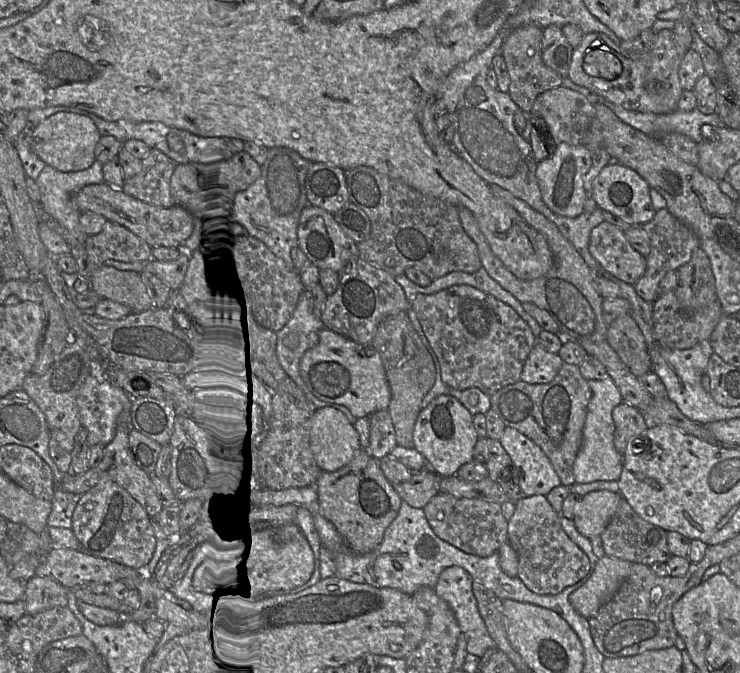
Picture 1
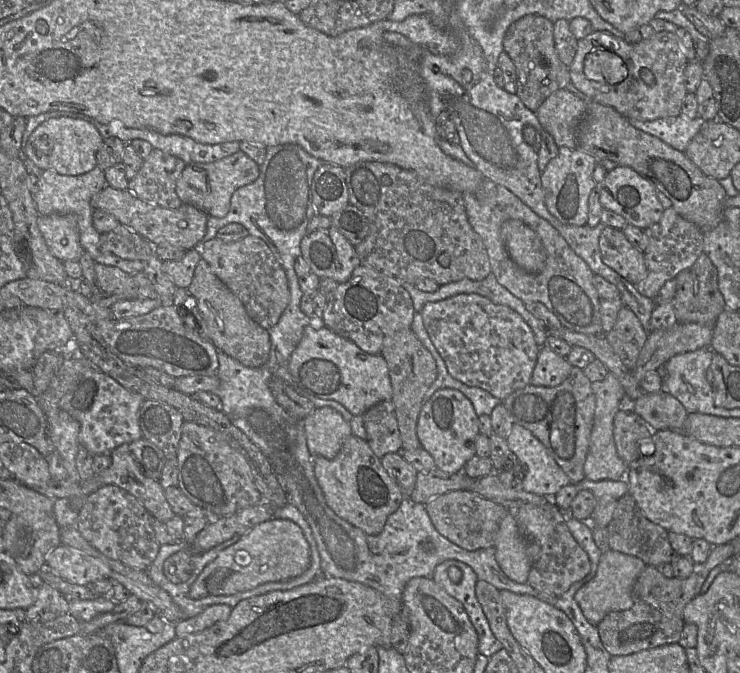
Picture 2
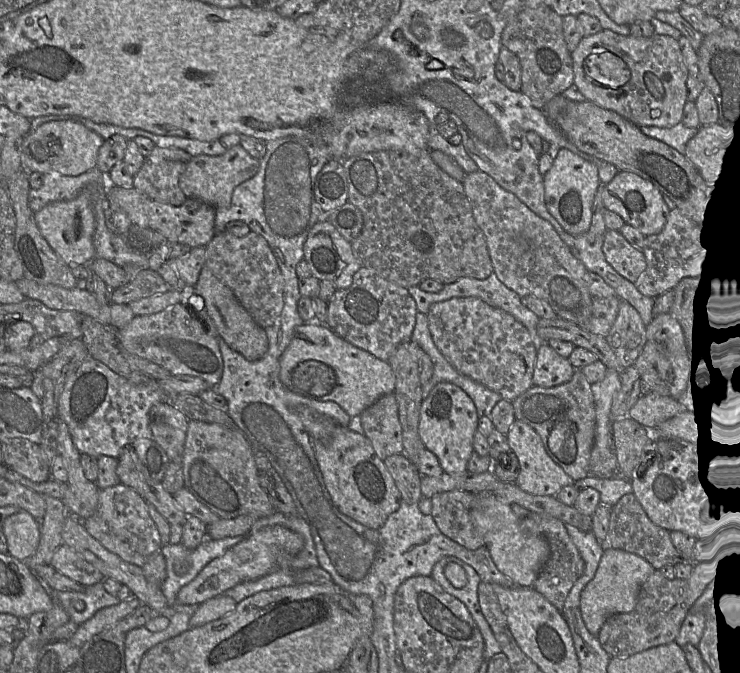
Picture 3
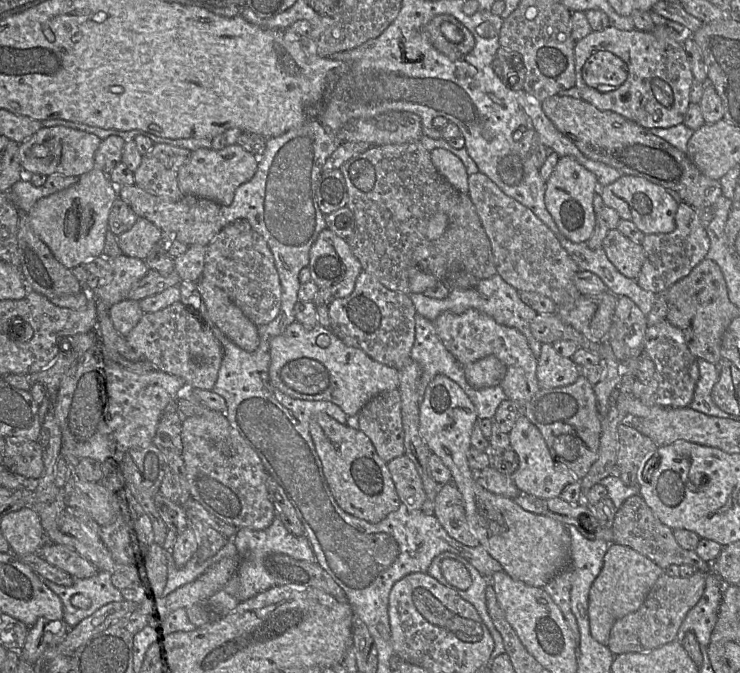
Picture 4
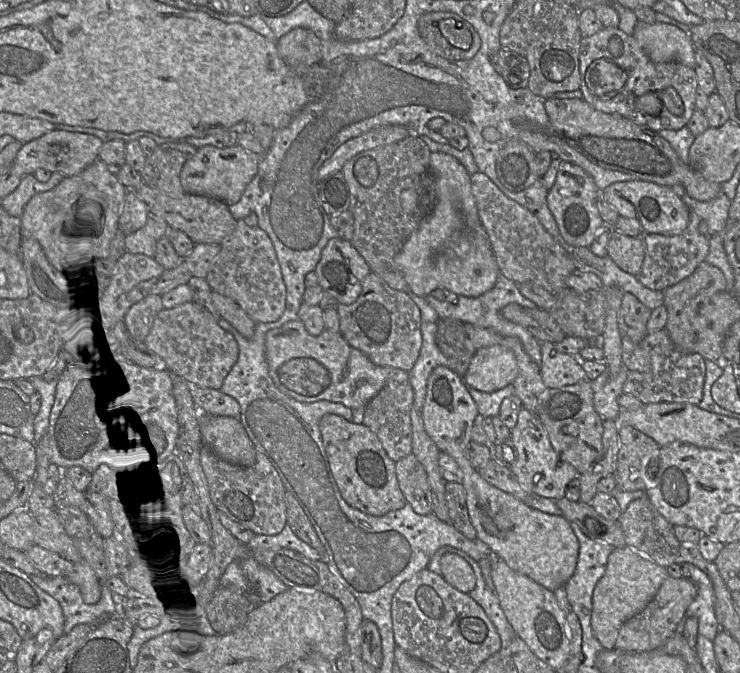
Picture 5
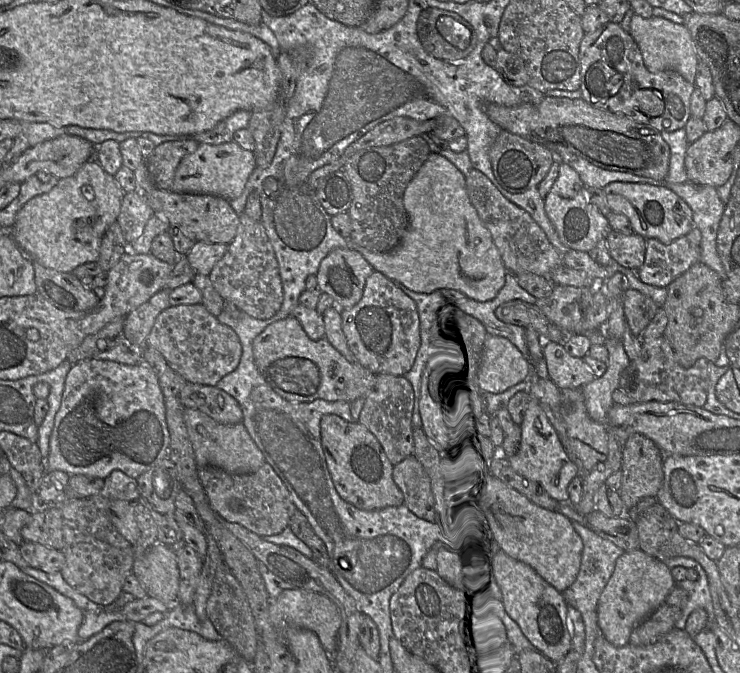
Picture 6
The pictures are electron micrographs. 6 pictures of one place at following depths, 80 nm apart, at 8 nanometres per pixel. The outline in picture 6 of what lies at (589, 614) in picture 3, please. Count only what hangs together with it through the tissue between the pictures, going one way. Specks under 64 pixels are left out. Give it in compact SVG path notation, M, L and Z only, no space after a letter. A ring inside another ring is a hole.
M641 550L625 551L618 557L613 573L597 605L597 624L604 638L615 647L629 644L632 630L656 610L669 595L675 581L664 562Z

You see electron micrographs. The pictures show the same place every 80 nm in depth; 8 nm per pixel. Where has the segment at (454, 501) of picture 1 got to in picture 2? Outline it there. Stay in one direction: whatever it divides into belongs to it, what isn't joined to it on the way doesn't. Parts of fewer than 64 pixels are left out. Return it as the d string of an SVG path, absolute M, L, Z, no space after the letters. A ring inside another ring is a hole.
M470 490L449 491L425 504L435 529L450 542L468 550L494 547L501 520L508 514L507 508Z

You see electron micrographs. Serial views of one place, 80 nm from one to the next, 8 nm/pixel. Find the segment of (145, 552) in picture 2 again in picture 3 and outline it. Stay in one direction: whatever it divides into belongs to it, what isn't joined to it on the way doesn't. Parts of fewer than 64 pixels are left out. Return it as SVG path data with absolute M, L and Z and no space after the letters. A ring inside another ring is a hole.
M122 483L100 490L95 513L82 521L87 532L111 553L140 567L162 547L147 502L134 489Z

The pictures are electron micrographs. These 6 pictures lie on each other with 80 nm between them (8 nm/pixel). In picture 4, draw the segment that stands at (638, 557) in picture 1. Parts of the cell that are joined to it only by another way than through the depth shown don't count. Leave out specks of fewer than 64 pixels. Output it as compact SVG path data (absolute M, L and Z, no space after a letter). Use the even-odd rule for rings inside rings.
M633 495L627 498L621 507L617 509L611 530L615 544L632 548L662 569L670 565L680 566L687 564L695 568L696 571L707 574L713 571L712 563L702 560L695 550L683 549L677 543L673 535L673 529L663 524L654 515L651 508L640 495Z

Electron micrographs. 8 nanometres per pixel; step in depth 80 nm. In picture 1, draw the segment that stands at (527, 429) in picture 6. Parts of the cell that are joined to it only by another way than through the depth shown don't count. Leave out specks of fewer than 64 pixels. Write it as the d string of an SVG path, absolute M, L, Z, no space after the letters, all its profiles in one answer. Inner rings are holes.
M506 426L499 439L518 472L518 484L524 496L546 496L561 481L549 458L532 440Z

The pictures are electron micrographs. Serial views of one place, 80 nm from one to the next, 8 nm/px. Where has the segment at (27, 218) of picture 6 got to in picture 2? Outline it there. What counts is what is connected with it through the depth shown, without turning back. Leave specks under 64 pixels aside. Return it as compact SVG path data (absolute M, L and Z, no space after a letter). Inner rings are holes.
M39 215L37 224L55 257L62 262L79 261L84 249L80 244L78 222L75 215Z

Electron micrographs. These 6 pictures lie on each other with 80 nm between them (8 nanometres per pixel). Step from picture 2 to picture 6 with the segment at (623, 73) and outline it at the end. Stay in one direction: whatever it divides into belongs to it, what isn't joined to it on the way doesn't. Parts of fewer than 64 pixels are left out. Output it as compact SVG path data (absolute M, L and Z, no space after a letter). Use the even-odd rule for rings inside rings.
M595 62L587 70L586 85L588 91L598 101L605 101L615 96L623 82L623 75L605 62Z

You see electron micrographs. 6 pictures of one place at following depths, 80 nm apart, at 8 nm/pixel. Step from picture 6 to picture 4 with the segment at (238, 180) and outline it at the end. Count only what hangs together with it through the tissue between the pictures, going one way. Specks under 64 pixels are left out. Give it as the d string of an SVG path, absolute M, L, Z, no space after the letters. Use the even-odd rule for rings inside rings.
M234 144L221 150L200 148L193 151L190 158L178 171L178 186L183 195L194 195L229 206L234 199L236 189L248 182L256 173L259 158Z

